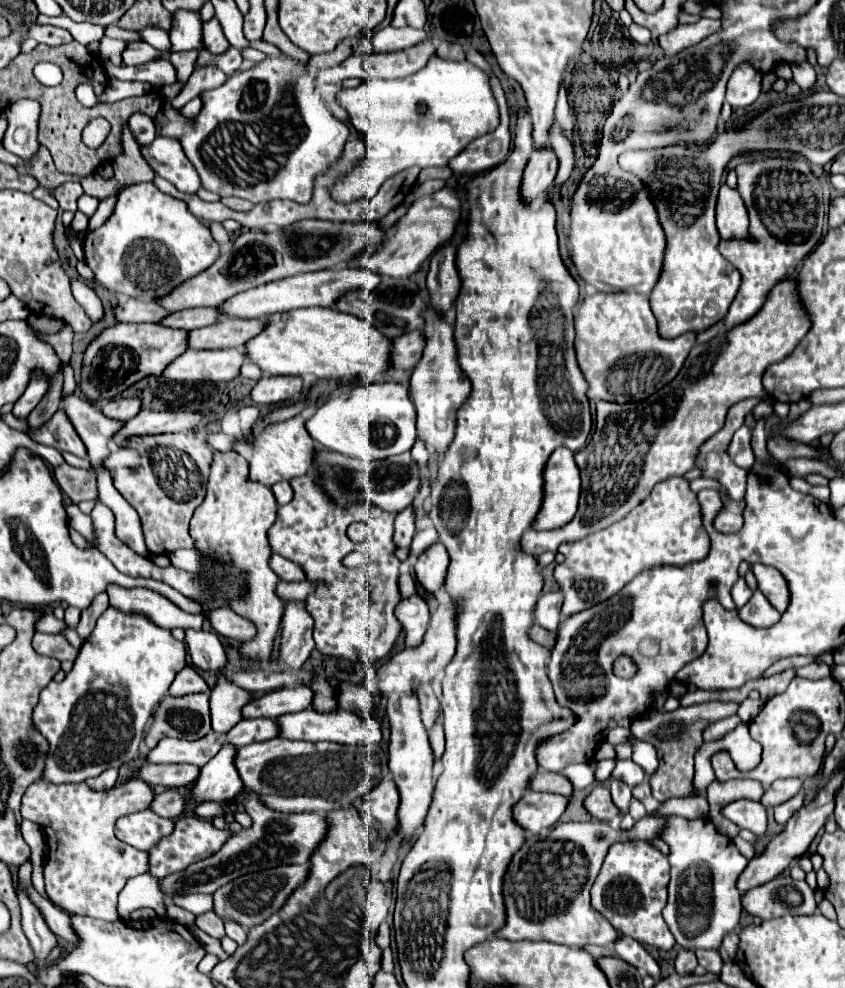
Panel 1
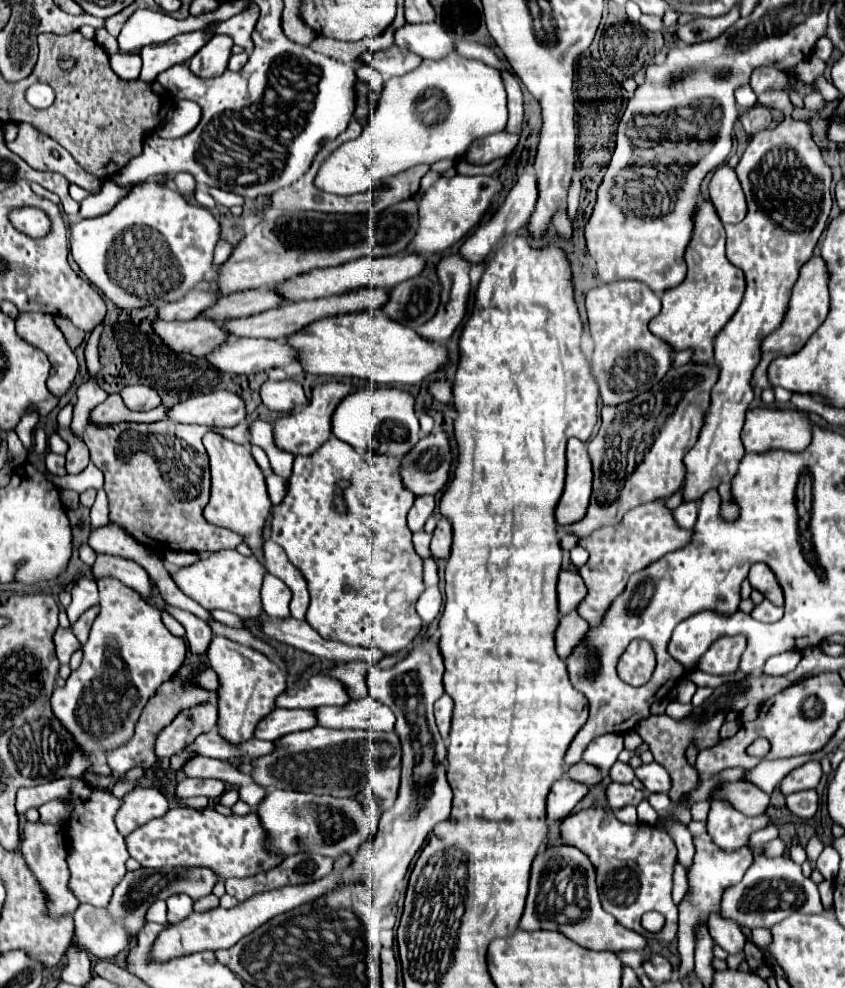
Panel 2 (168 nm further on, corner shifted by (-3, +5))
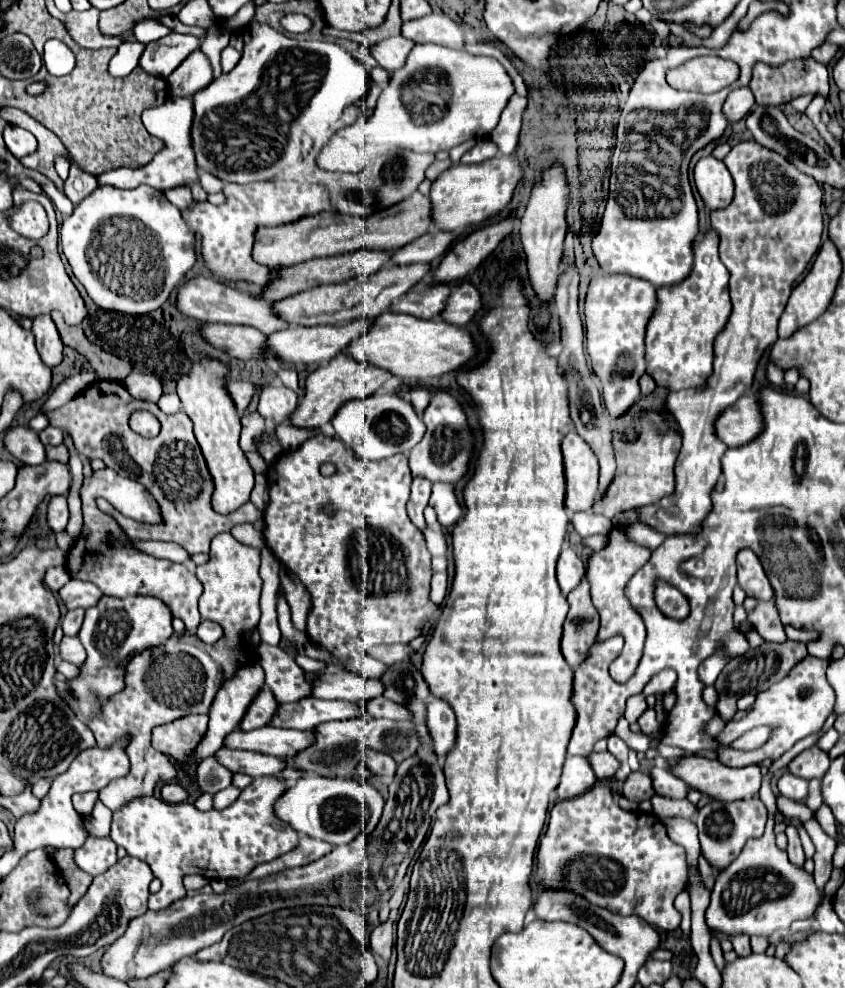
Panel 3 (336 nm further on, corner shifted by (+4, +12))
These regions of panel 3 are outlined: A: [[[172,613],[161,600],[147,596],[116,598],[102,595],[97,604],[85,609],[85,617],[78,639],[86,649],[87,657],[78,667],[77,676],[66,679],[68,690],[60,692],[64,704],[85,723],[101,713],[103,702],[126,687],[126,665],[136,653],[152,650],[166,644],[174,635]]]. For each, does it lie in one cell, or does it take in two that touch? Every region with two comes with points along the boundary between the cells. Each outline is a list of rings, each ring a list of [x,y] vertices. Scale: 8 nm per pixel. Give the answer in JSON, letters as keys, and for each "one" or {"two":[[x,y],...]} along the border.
{"A":"one"}

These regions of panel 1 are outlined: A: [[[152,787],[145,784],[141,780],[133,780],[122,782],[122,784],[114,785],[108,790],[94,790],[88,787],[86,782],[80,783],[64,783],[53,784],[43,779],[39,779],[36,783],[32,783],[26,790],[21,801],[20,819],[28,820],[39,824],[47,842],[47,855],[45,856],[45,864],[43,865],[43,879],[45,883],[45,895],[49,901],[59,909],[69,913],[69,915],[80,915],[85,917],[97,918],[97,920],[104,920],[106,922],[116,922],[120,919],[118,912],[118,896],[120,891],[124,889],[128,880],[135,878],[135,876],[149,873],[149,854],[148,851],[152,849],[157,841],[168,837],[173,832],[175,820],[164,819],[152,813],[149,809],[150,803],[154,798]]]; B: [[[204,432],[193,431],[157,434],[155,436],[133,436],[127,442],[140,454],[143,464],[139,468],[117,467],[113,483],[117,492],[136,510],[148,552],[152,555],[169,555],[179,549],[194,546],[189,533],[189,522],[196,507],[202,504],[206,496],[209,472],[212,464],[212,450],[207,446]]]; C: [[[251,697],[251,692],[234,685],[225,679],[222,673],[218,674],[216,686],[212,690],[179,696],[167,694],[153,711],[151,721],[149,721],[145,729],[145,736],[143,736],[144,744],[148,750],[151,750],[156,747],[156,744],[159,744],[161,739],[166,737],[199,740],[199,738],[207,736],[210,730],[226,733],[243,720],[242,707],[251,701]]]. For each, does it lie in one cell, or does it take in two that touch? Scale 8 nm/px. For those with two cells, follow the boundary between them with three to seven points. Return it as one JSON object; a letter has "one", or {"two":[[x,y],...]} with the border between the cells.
{"A":{"two":[[148,809],[123,815],[114,826],[114,833],[120,839],[138,849],[147,851]]},"B":"one","C":{"two":[[209,691],[208,707],[211,729]]}}

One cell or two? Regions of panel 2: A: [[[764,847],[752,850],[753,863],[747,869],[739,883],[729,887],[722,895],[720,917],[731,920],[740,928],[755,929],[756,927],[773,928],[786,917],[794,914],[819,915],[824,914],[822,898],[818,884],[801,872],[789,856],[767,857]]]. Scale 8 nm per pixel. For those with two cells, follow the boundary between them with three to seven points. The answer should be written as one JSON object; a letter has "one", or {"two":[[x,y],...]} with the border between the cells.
{"A":"one"}

